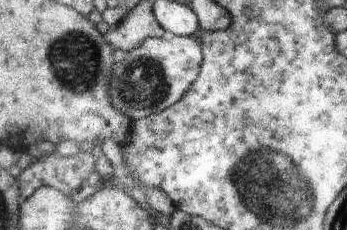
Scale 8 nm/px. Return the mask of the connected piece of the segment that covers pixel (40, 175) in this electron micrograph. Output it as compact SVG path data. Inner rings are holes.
M79 150L70 156L62 157L54 152L50 155L42 156L38 162L30 164L17 177L20 186L20 196L26 201L38 188L47 185L56 188L58 191L65 192L68 196L72 196L74 192L80 191L87 183L90 174L95 171L95 158L90 152Z

